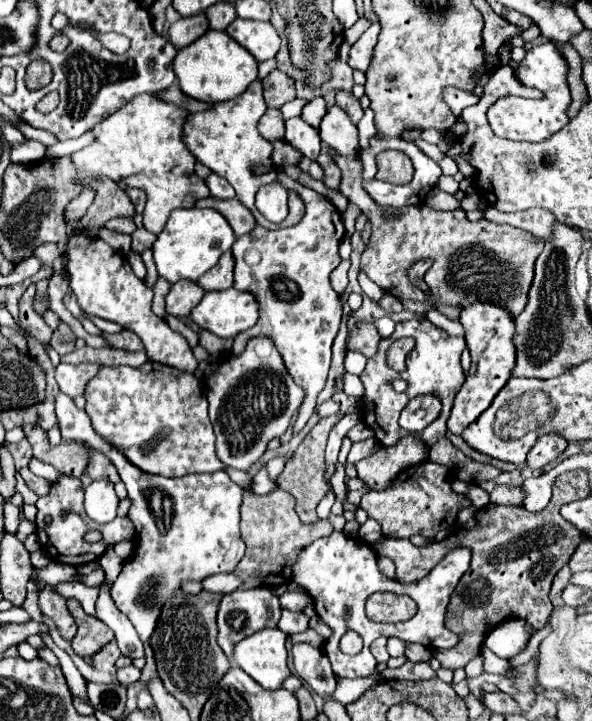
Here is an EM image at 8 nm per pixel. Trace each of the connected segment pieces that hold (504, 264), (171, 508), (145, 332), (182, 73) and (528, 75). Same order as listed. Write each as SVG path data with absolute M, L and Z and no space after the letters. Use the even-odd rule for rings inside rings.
M338 157L336 165L342 171L342 183L340 183L342 195L348 201L354 201L356 207L360 207L362 213L370 219L372 234L366 251L362 253L362 269L368 273L368 277L376 285L380 285L384 291L392 293L398 299L430 301L430 303L444 303L444 305L458 305L458 307L464 307L476 299L478 301L496 301L496 303L504 305L512 315L522 313L522 309L526 307L528 289L530 289L530 283L534 277L534 261L542 251L542 243L536 243L530 233L514 229L510 225L490 223L486 219L472 223L466 219L464 211L460 211L460 209L436 211L436 209L428 207L426 203L416 205L416 207L400 207L400 209L380 207L378 203L374 203L374 199L368 195L368 191L364 191L362 163L358 157ZM426 257L434 259L434 265L426 271L426 283L432 291L430 297L424 295L420 289L416 289L406 273L410 269L410 265L414 265L418 259L426 259Z
M64 393L56 395L56 415L60 419L62 437L66 441L72 441L72 437L76 437L76 441L86 441L94 449L102 451L116 465L118 475L128 489L128 499L132 503L128 517L136 527L136 547L134 553L124 561L124 569L118 575L110 595L116 607L132 621L140 639L148 641L156 627L164 601L174 595L182 581L202 581L204 577L214 573L234 571L246 547L240 539L238 529L244 490L266 495L274 491L275 485L270 480L265 465L252 477L248 488L232 483L232 479L224 471L206 475L184 475L178 479L148 475L138 467L132 467L132 463L124 461L124 455L120 455L118 449L112 449L108 443L104 443L104 439L92 431L88 415L78 409L74 401Z
M98 239L94 245L86 249L72 249L66 257L68 257L66 269L70 277L70 287L74 289L80 307L88 315L120 323L122 327L134 331L142 339L144 351L150 361L164 363L188 373L196 371L198 361L194 359L188 341L180 333L172 331L164 319L152 313L152 291L144 285L144 281L140 281L134 275L124 255L118 255L112 247L108 247L102 239Z
M206 31L196 43L180 49L174 59L174 73L178 77L178 85L184 95L204 101L204 103L218 103L236 99L246 91L246 87L256 81L258 77L258 63L244 51L226 31Z
M544 43L526 51L526 57L518 63L516 79L526 85L540 89L544 93L542 99L522 99L522 97L504 97L496 101L488 111L488 121L498 137L514 139L514 141L544 141L556 131L560 131L568 123L567 109L571 103L568 85L566 85L566 63L556 49L554 43Z

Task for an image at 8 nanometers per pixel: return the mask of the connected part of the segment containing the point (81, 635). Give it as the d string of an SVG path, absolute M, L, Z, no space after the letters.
M68 599L68 609L78 625L78 633L72 639L72 649L76 655L80 657L94 655L98 649L102 649L108 641L114 639L112 631L100 619L86 615L76 599Z

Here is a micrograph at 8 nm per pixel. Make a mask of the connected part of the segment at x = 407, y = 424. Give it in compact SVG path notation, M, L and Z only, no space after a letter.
M418 397L412 399L406 409L402 411L400 415L400 425L406 429L406 431L418 431Z

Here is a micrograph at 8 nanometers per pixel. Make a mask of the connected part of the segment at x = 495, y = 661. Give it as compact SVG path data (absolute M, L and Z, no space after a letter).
M482 645L482 651L480 651L480 657L484 659L484 671L486 673L504 675L508 671L508 661L500 659L498 655L492 655L492 651L488 651L488 647L484 647L484 645Z

